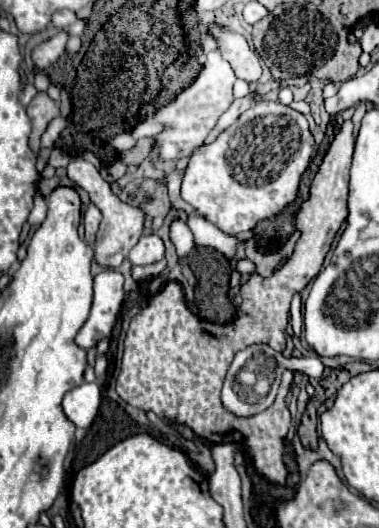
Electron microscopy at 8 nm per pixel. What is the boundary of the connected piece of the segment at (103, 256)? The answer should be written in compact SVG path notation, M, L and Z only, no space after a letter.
M72 159L66 167L68 171L68 179L84 189L88 195L90 195L90 201L102 211L104 219L100 223L100 231L96 235L96 243L94 243L94 253L96 253L96 261L102 265L102 267L110 267L110 269L116 269L120 267L120 263L124 261L124 257L128 257L130 249L138 243L138 239L142 237L144 233L144 221L146 221L146 213L136 207L136 205L130 205L130 203L122 203L110 189L110 185L100 177L98 169L84 161L84 159Z

